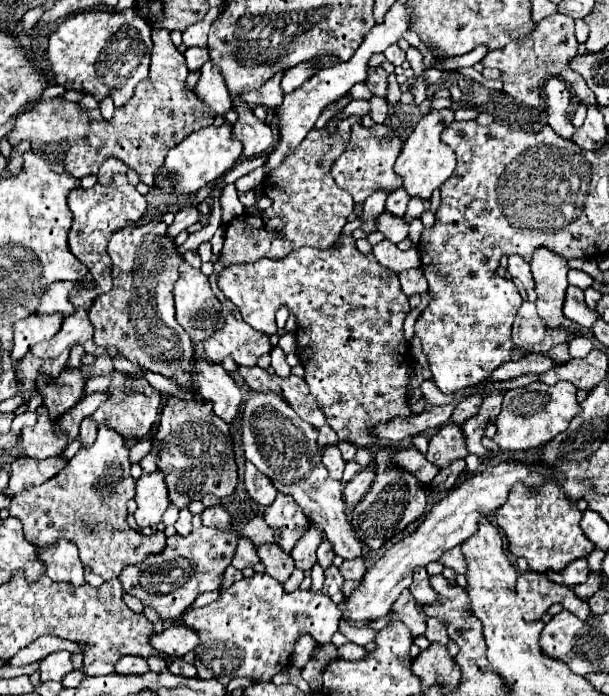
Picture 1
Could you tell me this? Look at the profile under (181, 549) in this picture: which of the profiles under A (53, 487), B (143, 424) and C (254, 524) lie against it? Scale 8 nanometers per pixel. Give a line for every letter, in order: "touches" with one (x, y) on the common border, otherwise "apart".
A: touches (144, 559)
B: apart
C: touches (238, 528)

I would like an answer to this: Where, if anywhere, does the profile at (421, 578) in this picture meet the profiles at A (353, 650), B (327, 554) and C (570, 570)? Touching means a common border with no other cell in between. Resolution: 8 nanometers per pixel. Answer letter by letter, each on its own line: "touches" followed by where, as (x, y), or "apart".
A: apart
B: apart
C: apart

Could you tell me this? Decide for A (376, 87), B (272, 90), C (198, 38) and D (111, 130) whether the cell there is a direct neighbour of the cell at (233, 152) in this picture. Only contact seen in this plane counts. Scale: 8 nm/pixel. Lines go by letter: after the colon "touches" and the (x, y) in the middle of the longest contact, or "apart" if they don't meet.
A: apart
B: apart
C: apart
D: touches (179, 143)

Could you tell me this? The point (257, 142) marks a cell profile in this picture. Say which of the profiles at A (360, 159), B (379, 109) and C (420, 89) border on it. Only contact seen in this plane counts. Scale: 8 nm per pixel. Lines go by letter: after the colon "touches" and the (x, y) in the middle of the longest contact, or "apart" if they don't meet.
A: apart
B: apart
C: apart

